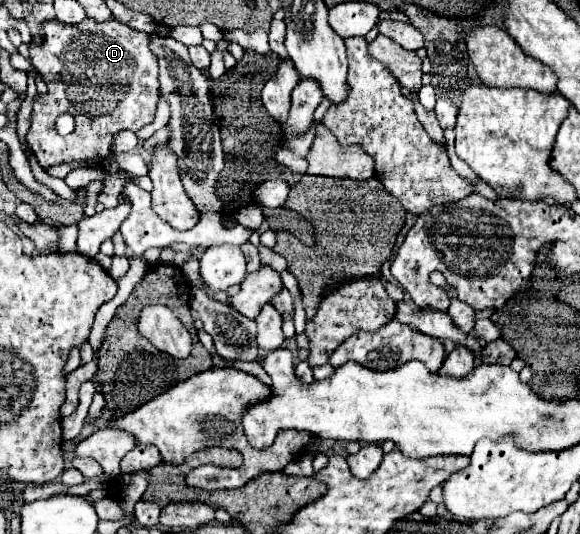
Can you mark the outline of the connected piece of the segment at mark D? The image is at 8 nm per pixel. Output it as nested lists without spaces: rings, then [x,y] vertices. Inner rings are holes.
[[[85,18],[83,22],[69,26],[59,20],[49,20],[43,26],[45,42],[41,48],[29,46],[31,62],[47,82],[47,94],[37,94],[33,104],[33,122],[27,132],[27,144],[35,152],[43,168],[51,168],[65,162],[83,160],[87,166],[99,166],[103,162],[103,150],[109,152],[111,136],[119,130],[133,130],[153,122],[159,102],[159,66],[155,54],[149,50],[149,34],[137,32],[117,20],[95,22]],[[63,112],[75,118],[75,130],[69,136],[55,138],[55,120]]]

